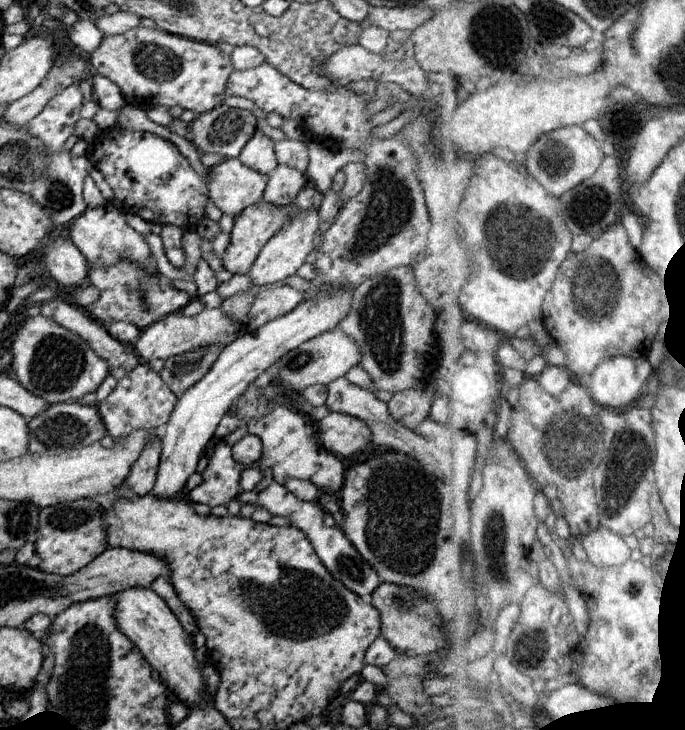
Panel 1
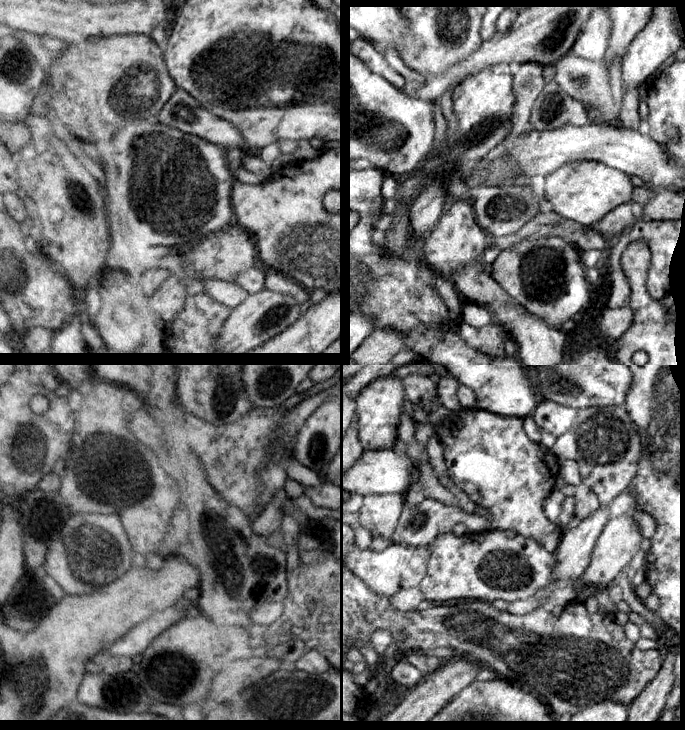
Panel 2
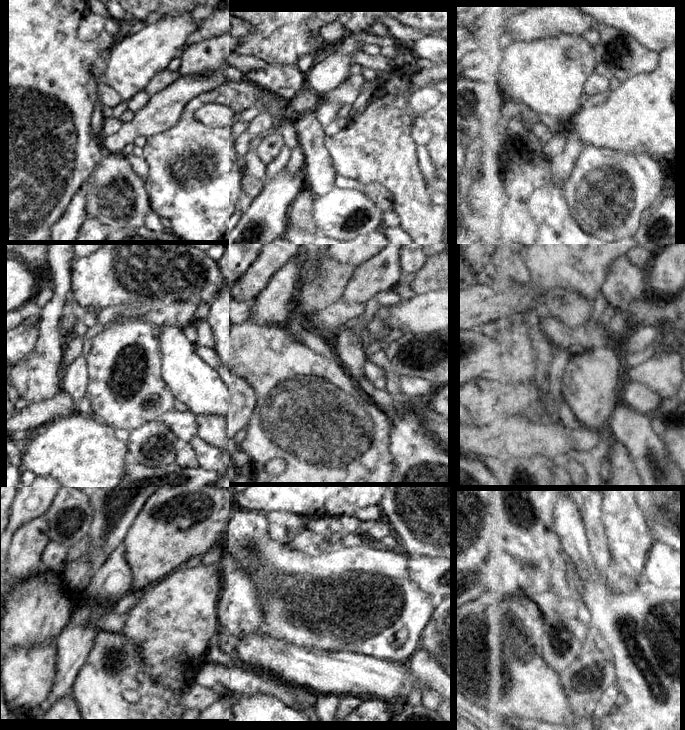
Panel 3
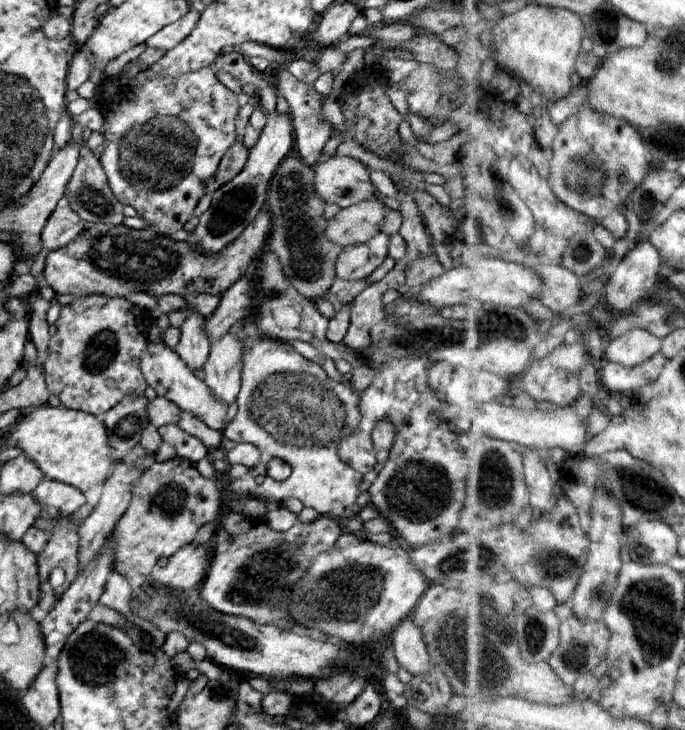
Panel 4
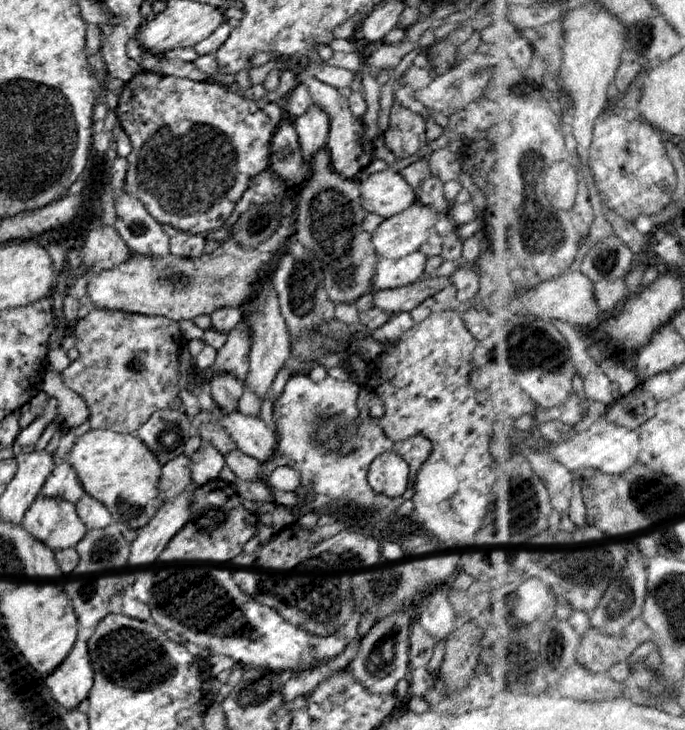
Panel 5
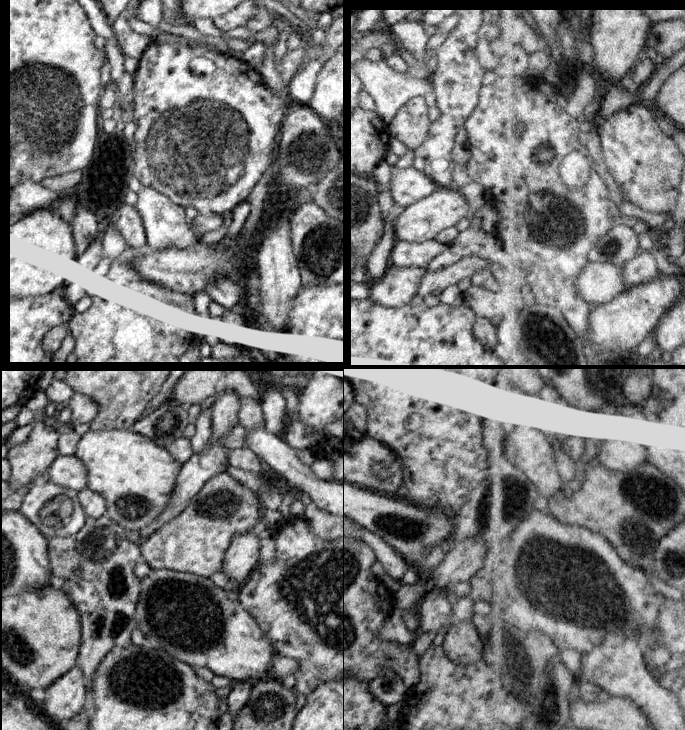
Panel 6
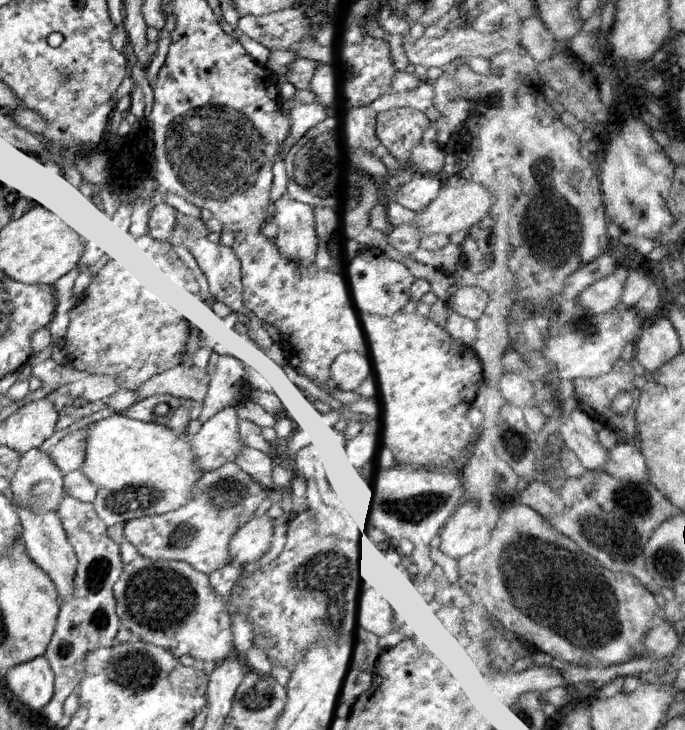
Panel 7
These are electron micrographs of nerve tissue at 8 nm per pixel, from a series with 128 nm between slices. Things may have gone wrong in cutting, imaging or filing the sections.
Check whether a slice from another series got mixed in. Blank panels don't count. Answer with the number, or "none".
none

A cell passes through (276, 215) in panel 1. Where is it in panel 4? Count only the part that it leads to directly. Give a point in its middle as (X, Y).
(108, 260)

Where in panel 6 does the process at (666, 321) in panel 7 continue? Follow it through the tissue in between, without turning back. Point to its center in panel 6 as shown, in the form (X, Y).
(684, 323)

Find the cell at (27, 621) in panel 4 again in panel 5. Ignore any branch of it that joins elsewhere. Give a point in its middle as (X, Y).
(41, 618)

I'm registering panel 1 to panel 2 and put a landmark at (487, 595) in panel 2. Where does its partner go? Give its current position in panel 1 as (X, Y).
(173, 35)

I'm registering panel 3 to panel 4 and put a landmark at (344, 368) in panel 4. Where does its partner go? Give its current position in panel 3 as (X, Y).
(363, 376)

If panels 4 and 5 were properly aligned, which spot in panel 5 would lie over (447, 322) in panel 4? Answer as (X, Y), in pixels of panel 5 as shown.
(476, 344)

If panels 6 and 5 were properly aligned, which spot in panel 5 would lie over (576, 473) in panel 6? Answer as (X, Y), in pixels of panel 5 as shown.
(579, 470)

